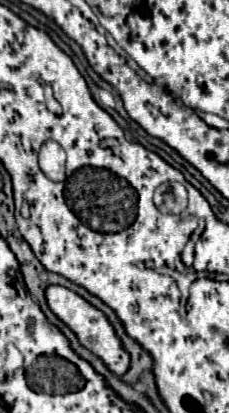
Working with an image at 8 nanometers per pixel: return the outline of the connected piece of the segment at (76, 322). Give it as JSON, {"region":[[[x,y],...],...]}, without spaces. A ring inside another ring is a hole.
{"region":[[[50,285],[46,289],[46,303],[50,307],[50,311],[62,321],[66,323],[78,337],[78,341],[82,343],[82,347],[86,347],[88,351],[92,351],[100,361],[104,361],[104,365],[114,373],[114,375],[124,375],[128,365],[130,365],[130,357],[128,353],[122,349],[114,329],[110,327],[108,319],[104,317],[104,313],[100,313],[98,309],[94,309],[86,299],[82,299],[80,295],[76,295],[74,291],[62,287],[62,285]]]}

